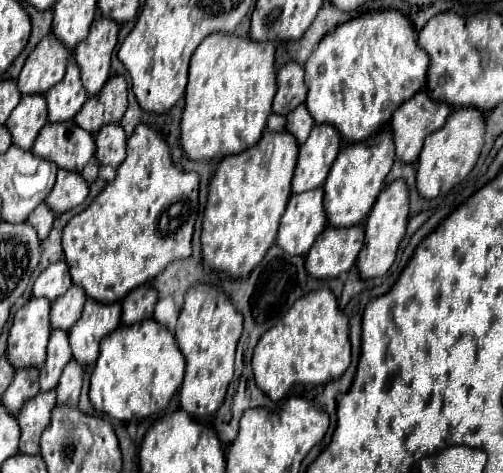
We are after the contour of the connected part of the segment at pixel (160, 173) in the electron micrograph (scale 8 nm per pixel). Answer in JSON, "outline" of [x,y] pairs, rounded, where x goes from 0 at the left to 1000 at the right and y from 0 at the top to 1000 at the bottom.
{"outline":[[[274,264],[270,277],[266,277],[266,285],[254,294],[254,328],[250,328],[247,345],[235,353],[231,378],[183,425],[183,433],[179,433],[171,446],[147,455],[147,459],[135,467],[135,476],[127,480],[127,497],[123,497],[127,548],[131,548],[135,564],[139,564],[139,581],[143,581],[147,603],[163,607],[175,628],[183,628],[183,632],[191,632],[191,636],[199,636],[199,641],[231,641],[231,636],[247,632],[247,624],[250,624],[254,615],[262,615],[266,607],[278,607],[278,603],[294,598],[298,590],[306,590],[318,573],[326,573],[326,564],[330,564],[334,556],[342,556],[342,552],[350,552],[350,548],[370,548],[370,543],[378,543],[378,535],[382,535],[378,510],[382,510],[390,446],[394,446],[394,370],[390,370],[390,366],[370,366],[370,362],[362,362],[354,349],[346,349],[342,336],[338,336],[338,319],[334,319],[330,298],[326,298],[306,273],[298,273],[294,264]]]}

